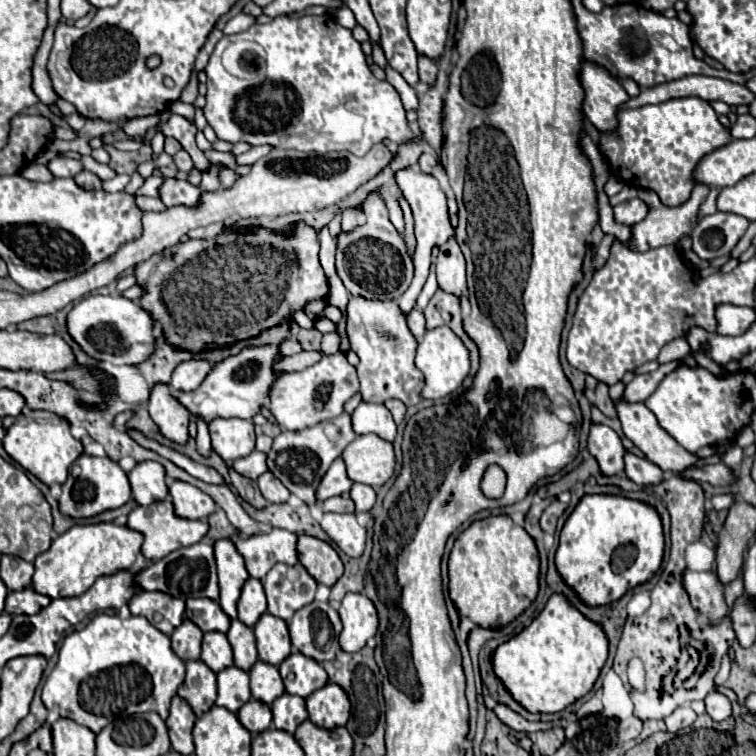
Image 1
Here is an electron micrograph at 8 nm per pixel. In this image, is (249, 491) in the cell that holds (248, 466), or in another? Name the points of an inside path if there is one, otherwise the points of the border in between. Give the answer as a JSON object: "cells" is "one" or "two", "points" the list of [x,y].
{"cells":"two","points":[[231,462],[231,466],[234,467],[234,469],[239,474],[244,475],[244,477],[247,477],[248,479],[257,480]]}

